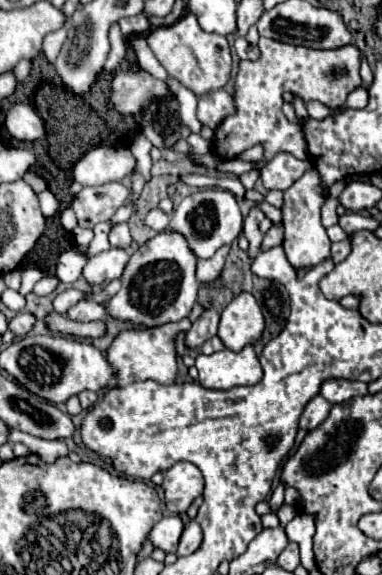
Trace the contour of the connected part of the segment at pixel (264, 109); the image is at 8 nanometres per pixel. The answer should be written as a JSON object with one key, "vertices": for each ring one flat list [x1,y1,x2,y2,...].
{"vertices":[[261,38,259,50,261,50,261,56,257,60,241,60,239,62,239,72,235,76,235,94,233,94,235,112,231,116,227,116,215,130,211,152,221,160,237,158,241,152,245,152,247,148,257,146,257,144,263,146,263,158,267,162,275,154,285,152,285,150,281,150,281,140,285,140,281,94,285,90,319,90,319,102,323,102,325,106,337,108,337,106,343,106,347,94,361,84,361,76,359,76,361,60,359,60,359,50,353,44,337,48,337,50,311,50,311,48,303,48,303,46,283,44,283,42,277,42,271,38]]}

